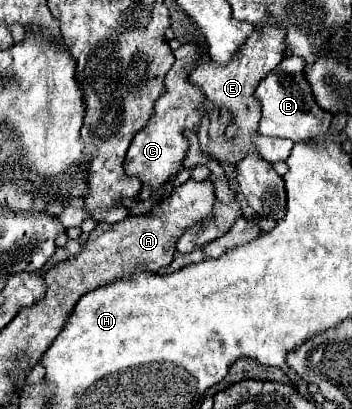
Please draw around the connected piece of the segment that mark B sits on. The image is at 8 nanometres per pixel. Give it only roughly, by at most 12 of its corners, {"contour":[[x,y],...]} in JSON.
{"contour":[[284,57],[254,91],[260,133],[322,139],[324,111],[302,57]]}

